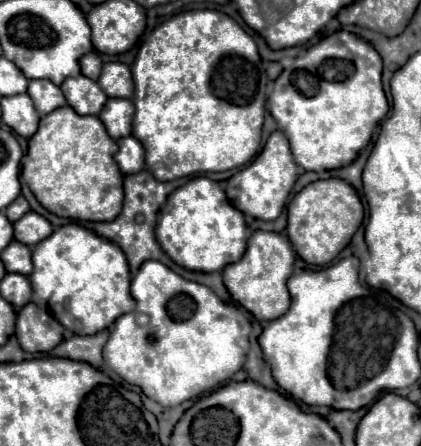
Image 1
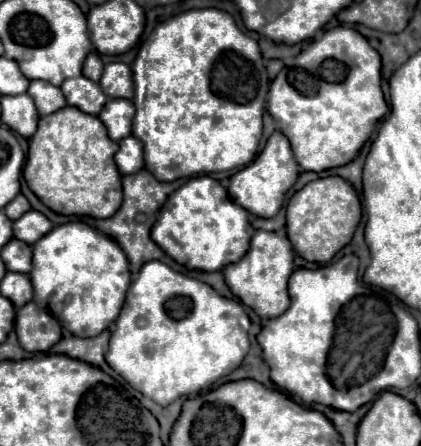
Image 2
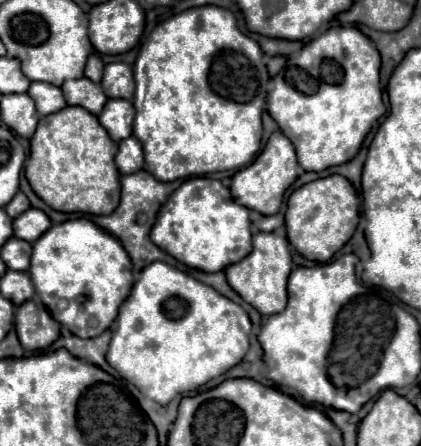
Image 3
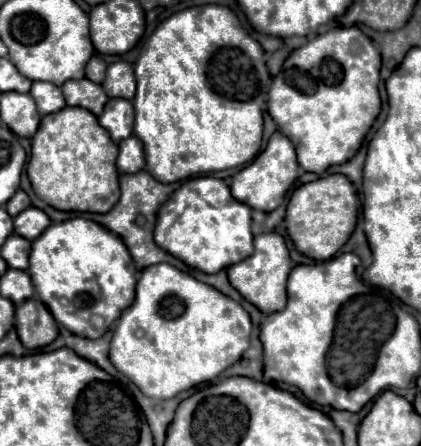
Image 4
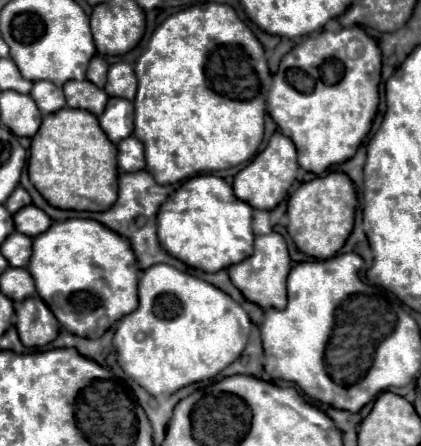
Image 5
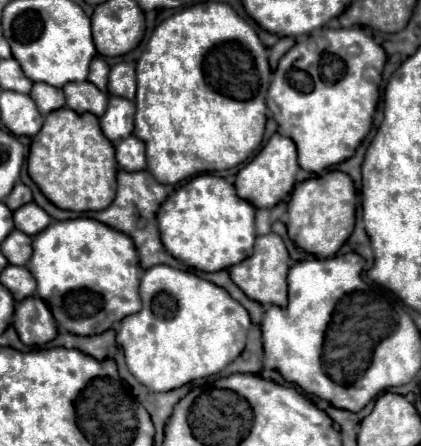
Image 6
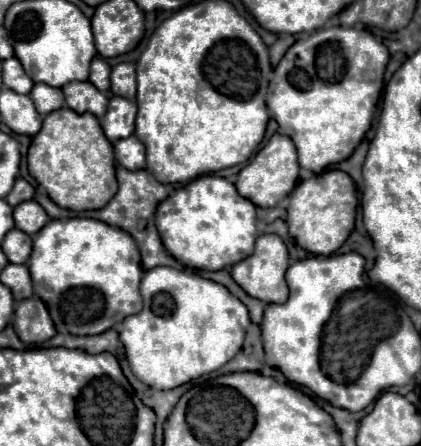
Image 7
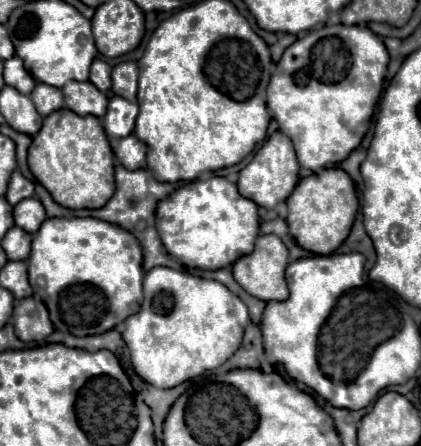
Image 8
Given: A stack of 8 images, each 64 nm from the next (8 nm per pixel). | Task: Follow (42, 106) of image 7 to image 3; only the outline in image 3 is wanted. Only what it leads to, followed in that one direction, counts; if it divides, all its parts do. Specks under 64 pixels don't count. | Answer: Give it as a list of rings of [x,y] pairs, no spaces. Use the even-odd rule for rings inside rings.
[[[32,82],[28,88],[28,94],[36,100],[36,110],[40,116],[54,114],[66,106],[62,90],[48,82]]]

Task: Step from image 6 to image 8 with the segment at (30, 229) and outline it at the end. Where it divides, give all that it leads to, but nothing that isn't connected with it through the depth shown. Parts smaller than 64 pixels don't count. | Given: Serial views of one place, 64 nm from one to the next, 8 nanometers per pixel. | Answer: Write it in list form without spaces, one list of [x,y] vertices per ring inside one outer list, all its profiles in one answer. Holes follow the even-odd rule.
[[[36,198],[22,200],[20,204],[14,206],[14,220],[18,228],[34,234],[40,228],[40,224],[46,220],[44,206]]]

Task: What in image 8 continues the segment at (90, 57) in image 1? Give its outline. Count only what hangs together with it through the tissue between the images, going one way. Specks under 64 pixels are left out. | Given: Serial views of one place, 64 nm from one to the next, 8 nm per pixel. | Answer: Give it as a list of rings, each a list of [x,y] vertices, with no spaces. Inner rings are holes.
[[[94,60],[92,68],[90,68],[90,82],[96,84],[96,88],[100,88],[100,92],[108,92],[110,90],[110,66],[104,60]]]

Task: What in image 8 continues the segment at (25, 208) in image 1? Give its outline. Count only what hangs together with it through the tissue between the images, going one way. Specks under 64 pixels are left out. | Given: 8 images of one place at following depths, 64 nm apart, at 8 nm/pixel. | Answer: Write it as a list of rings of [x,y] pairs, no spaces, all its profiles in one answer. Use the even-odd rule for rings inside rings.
[[[18,170],[12,174],[12,180],[8,184],[8,192],[6,192],[6,200],[16,206],[20,200],[26,200],[26,198],[32,198],[34,196],[34,184],[24,178]]]

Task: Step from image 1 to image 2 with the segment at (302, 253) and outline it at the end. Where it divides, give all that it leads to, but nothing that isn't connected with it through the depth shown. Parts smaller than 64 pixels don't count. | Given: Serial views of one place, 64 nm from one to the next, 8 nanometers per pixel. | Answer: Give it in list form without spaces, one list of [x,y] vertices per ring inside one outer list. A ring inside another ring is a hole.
[[[340,176],[318,178],[298,190],[286,206],[286,230],[294,250],[308,262],[326,264],[342,250],[354,236],[354,230],[362,218],[360,198],[354,188]]]

